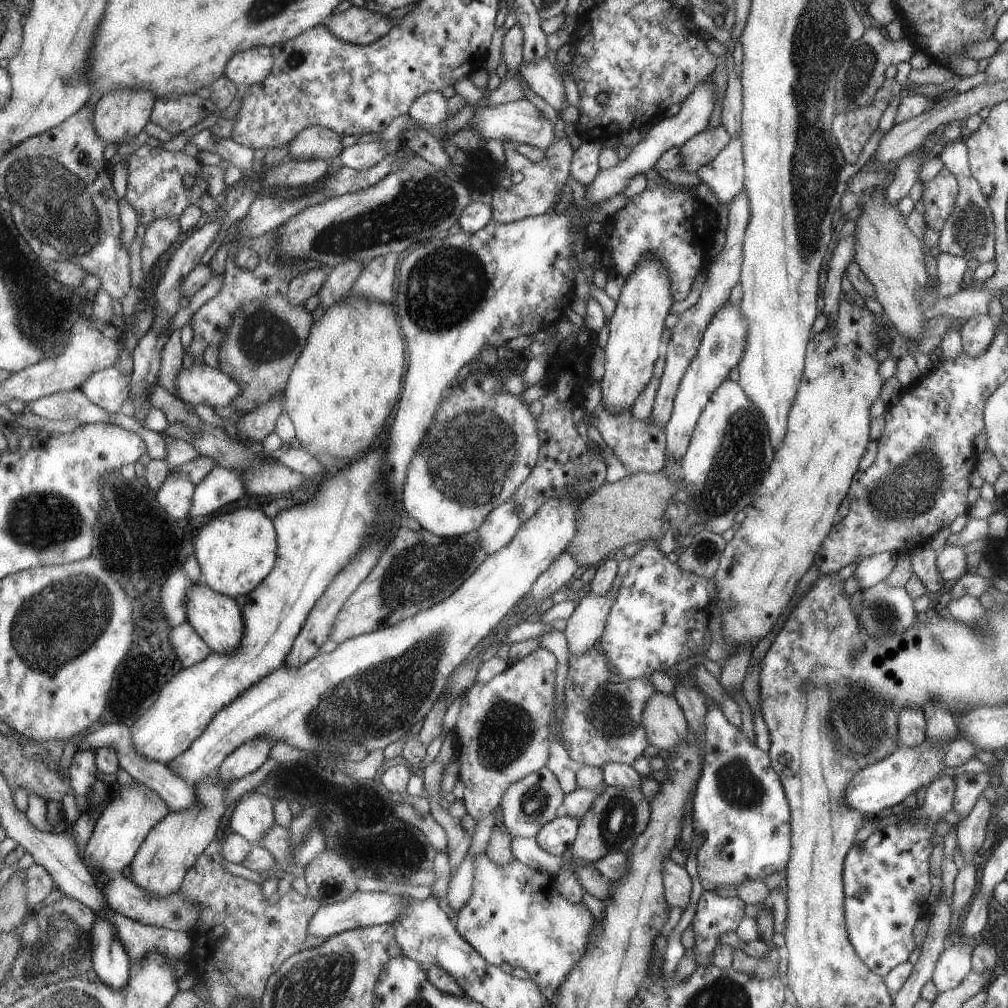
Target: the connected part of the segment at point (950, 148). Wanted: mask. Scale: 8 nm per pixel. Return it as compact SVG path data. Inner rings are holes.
M961 141L950 142L942 145L936 152L947 170L953 173L958 184L953 210L939 230L940 235L936 246L938 252L956 257L963 256L967 261L973 259L979 263L995 260L994 220L977 181L972 177L966 155L966 144Z

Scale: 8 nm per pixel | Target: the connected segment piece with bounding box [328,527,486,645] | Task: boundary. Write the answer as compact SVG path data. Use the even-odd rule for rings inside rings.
M399 527L381 551L376 566L337 612L328 639L338 645L351 637L388 627L440 603L476 571L485 557L477 531L445 538L425 529L411 531L407 527Z

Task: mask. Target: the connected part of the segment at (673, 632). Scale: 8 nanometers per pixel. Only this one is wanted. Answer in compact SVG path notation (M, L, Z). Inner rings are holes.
M647 538L646 546L631 557L629 569L619 584L616 599L606 618L606 625L598 639L598 646L609 657L618 680L648 679L652 672L665 671L675 662L693 658L703 644L703 632L707 626L709 604L705 577L685 571L677 563L671 563L657 549L658 541Z

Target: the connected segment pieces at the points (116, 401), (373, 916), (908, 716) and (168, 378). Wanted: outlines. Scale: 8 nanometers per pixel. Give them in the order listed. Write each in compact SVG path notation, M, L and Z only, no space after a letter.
M117 364L97 371L82 384L81 390L102 409L120 413L123 404L130 398L132 375L125 375Z
M357 891L348 899L341 902L321 905L308 924L308 933L311 936L319 936L319 938L326 939L327 937L357 927L368 927L369 925L380 925L383 923L390 924L398 915L398 912L404 907L403 897L388 895L387 893Z
M916 706L898 710L896 721L899 744L912 747L924 741L926 722L922 709Z
M180 328L171 331L161 350L161 358L159 362L159 372L157 372L158 383L165 387L167 392L175 395L173 392L173 380L181 369L181 359L183 348L180 342Z

